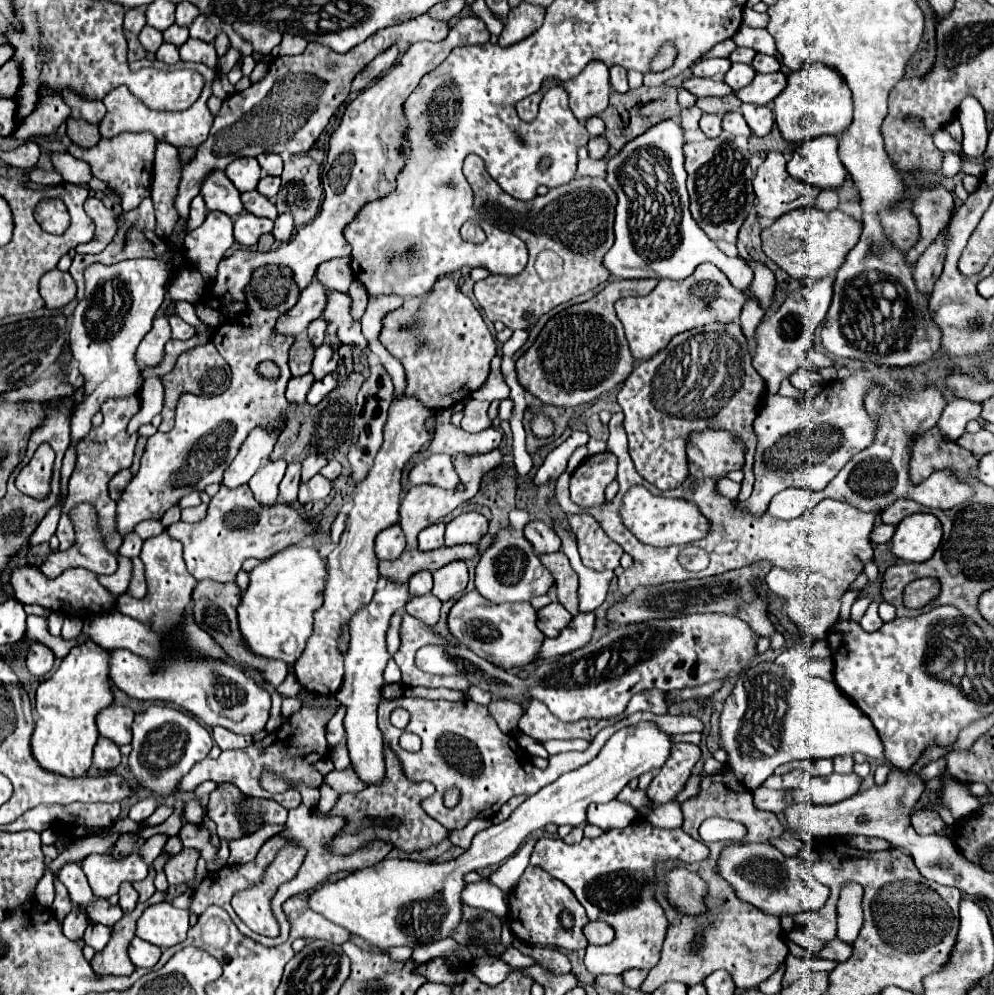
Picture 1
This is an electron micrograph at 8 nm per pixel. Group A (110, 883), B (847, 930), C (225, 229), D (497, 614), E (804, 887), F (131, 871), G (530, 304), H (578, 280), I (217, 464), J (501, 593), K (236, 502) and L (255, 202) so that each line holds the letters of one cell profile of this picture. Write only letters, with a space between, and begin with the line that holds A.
A F
B
C
D
E
G H
I
J
K
L

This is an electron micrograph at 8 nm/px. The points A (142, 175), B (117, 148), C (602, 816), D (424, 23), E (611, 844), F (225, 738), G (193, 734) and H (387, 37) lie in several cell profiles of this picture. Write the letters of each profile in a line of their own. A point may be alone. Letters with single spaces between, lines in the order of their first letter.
A B
C
D H
E
F
G

